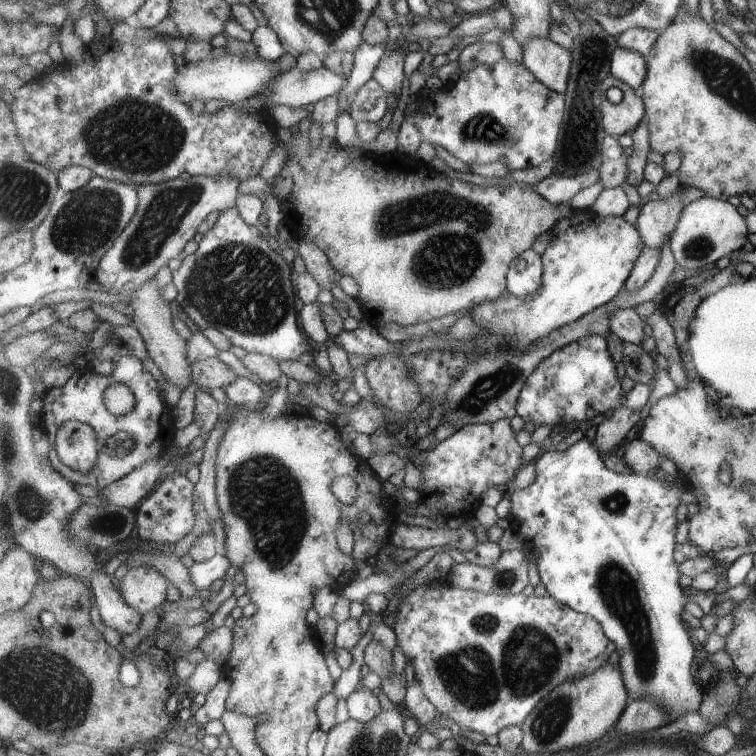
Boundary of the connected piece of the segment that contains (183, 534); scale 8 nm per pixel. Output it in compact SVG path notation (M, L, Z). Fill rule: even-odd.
M171 472L150 496L136 509L137 535L141 540L152 540L158 546L177 544L185 539L196 526L195 498L196 484L184 474Z

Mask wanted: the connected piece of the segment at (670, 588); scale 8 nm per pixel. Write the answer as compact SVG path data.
M583 437L570 447L565 452L556 452L552 448L545 448L543 454L538 456L535 460L538 470L537 482L527 489L513 492L510 498L512 503L512 511L509 513L510 527L509 529L515 534L523 536L523 539L530 539L539 554L537 560L538 573L540 580L554 600L559 600L565 606L573 608L575 612L579 612L592 618L595 618L599 624L603 626L603 631L606 633L607 638L616 645L620 650L620 664L625 676L625 684L629 690L629 703L633 700L653 700L659 702L667 708L667 712L673 716L673 720L685 716L687 712L697 712L700 710L703 696L703 689L699 690L699 684L693 680L693 660L695 660L695 641L690 631L687 629L688 624L683 620L685 611L685 604L687 602L695 602L704 608L709 608L717 598L717 592L700 592L695 588L681 586L681 572L679 572L679 564L675 560L675 534L677 534L677 508L681 504L681 496L686 492L686 486L681 482L678 477L671 480L668 477L663 480L657 480L651 474L641 475L638 473L622 474L612 471L607 468L605 458L591 445L587 438Z

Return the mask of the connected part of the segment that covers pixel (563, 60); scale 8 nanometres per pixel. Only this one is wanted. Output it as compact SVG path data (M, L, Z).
M549 36L533 38L522 46L524 66L542 84L565 95L570 84L572 52L551 40Z

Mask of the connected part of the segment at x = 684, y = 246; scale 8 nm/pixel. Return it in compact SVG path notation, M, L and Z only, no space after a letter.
M702 197L687 205L677 230L671 236L670 244L677 265L685 270L701 272L705 267L713 266L720 258L743 248L748 240L747 220L733 204L712 197Z

